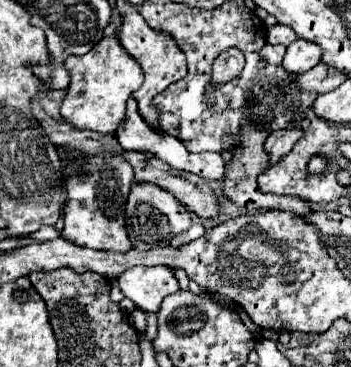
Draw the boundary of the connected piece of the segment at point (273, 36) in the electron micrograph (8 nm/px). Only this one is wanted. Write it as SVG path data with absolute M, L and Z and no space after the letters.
M275 24L275 26L269 26L269 28L267 28L267 42L273 44L273 46L275 46L275 44L287 46L287 44L291 44L295 38L297 38L297 36L295 36L295 32L293 32L289 26Z

